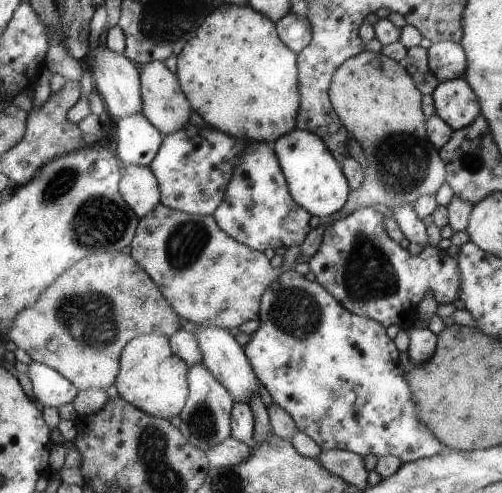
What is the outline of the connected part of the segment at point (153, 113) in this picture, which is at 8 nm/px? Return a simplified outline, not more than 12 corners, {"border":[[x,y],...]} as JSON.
{"border":[[143,66],[142,110],[165,137],[187,128],[194,109],[177,73]]}

